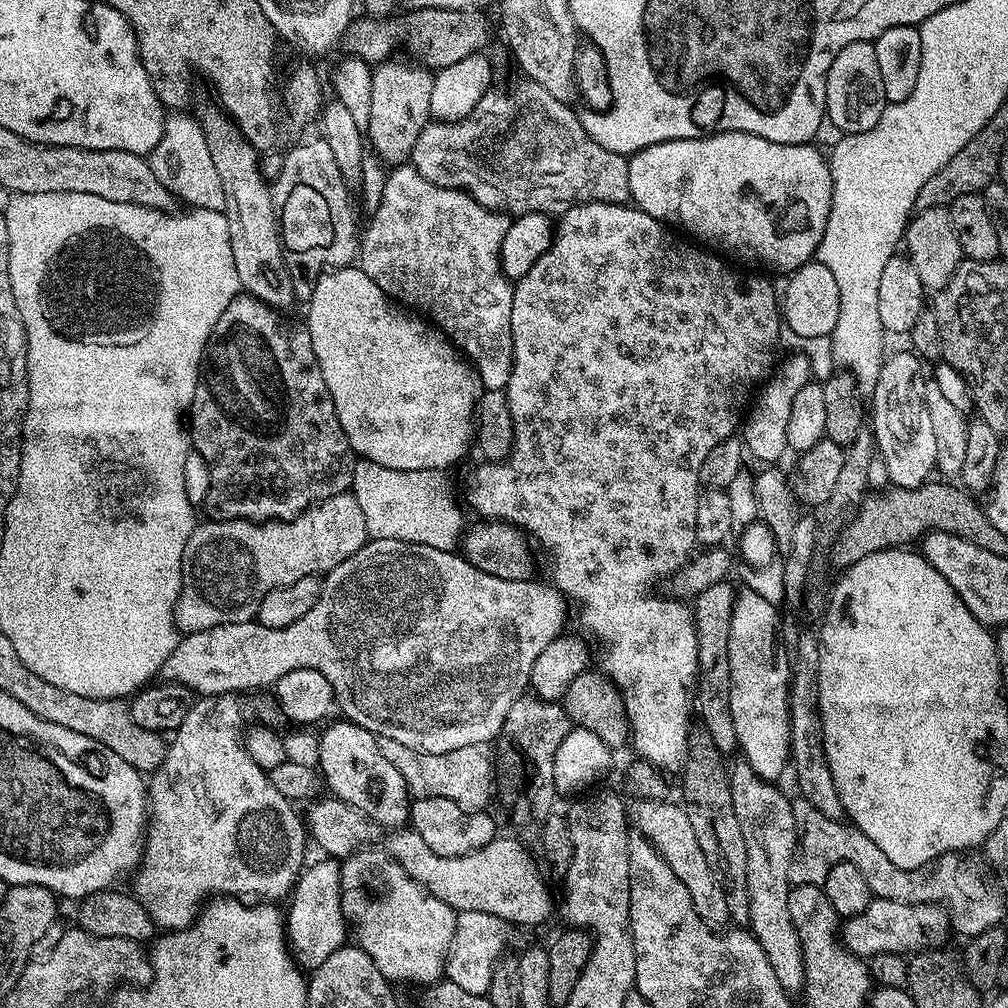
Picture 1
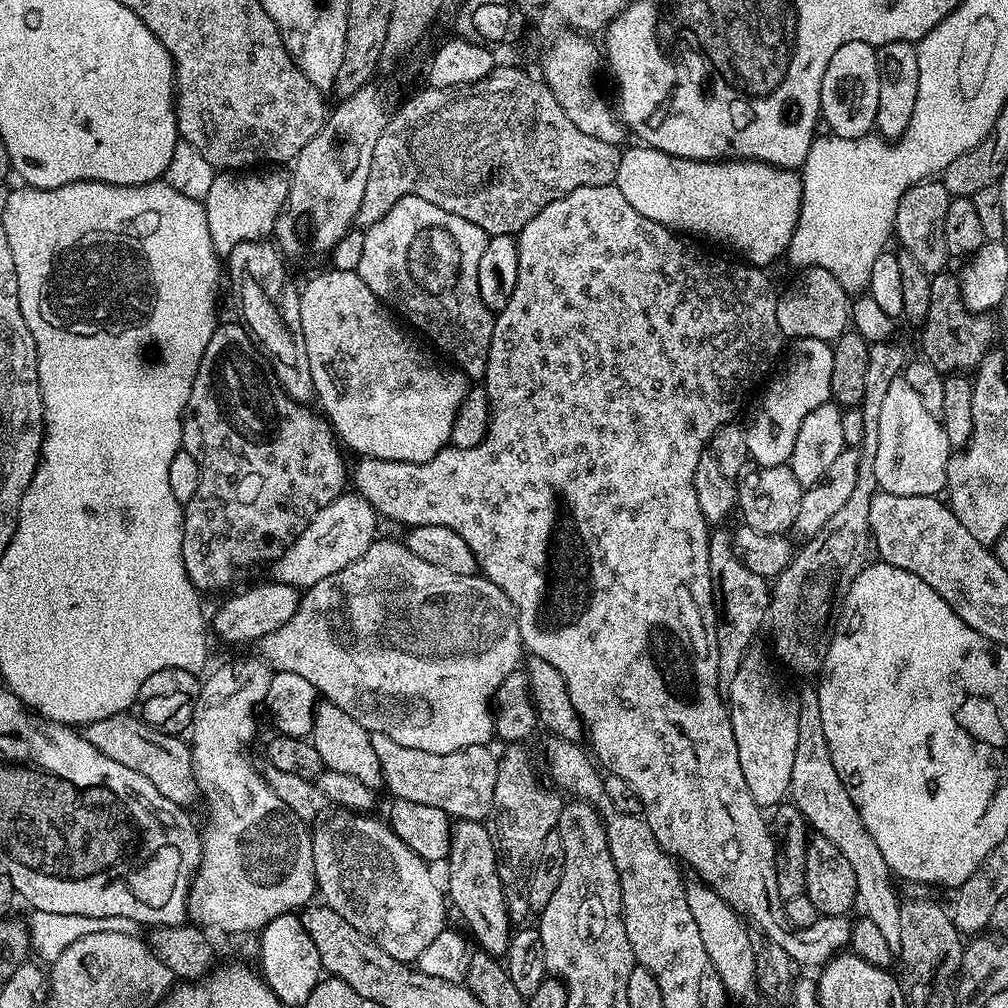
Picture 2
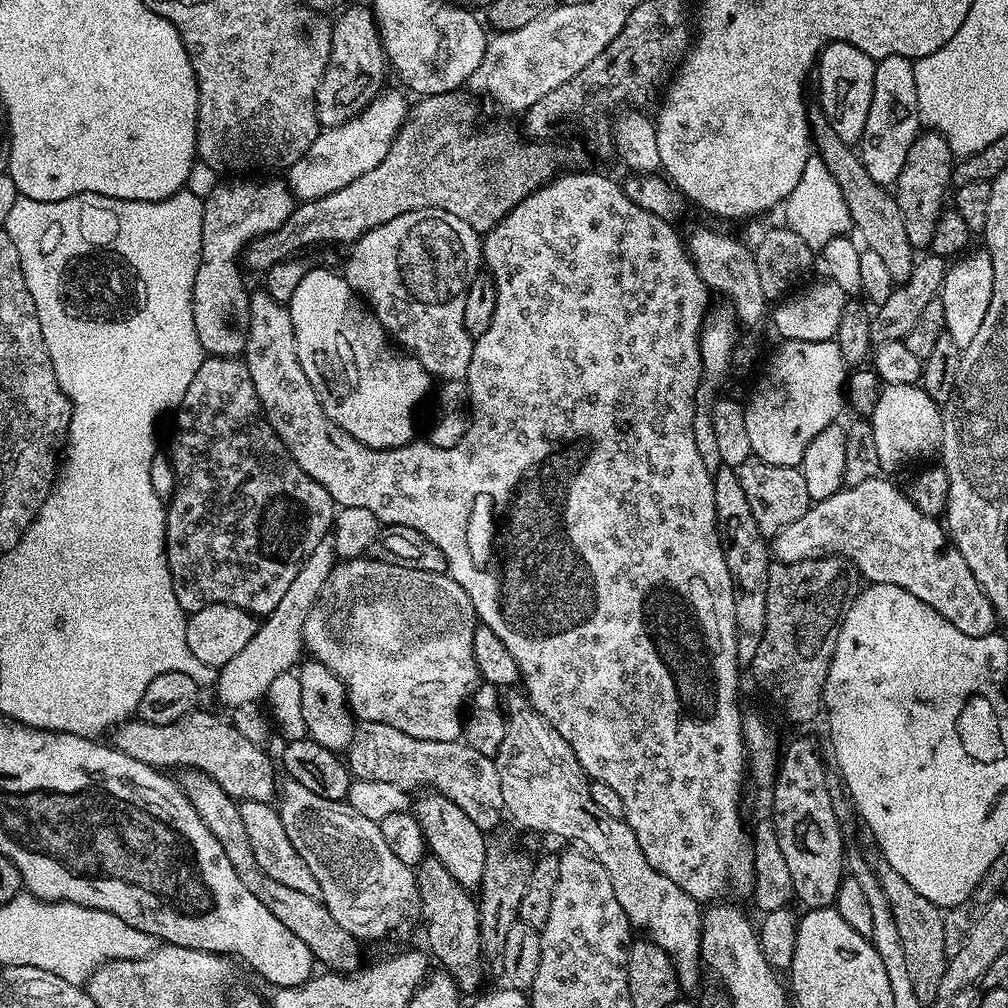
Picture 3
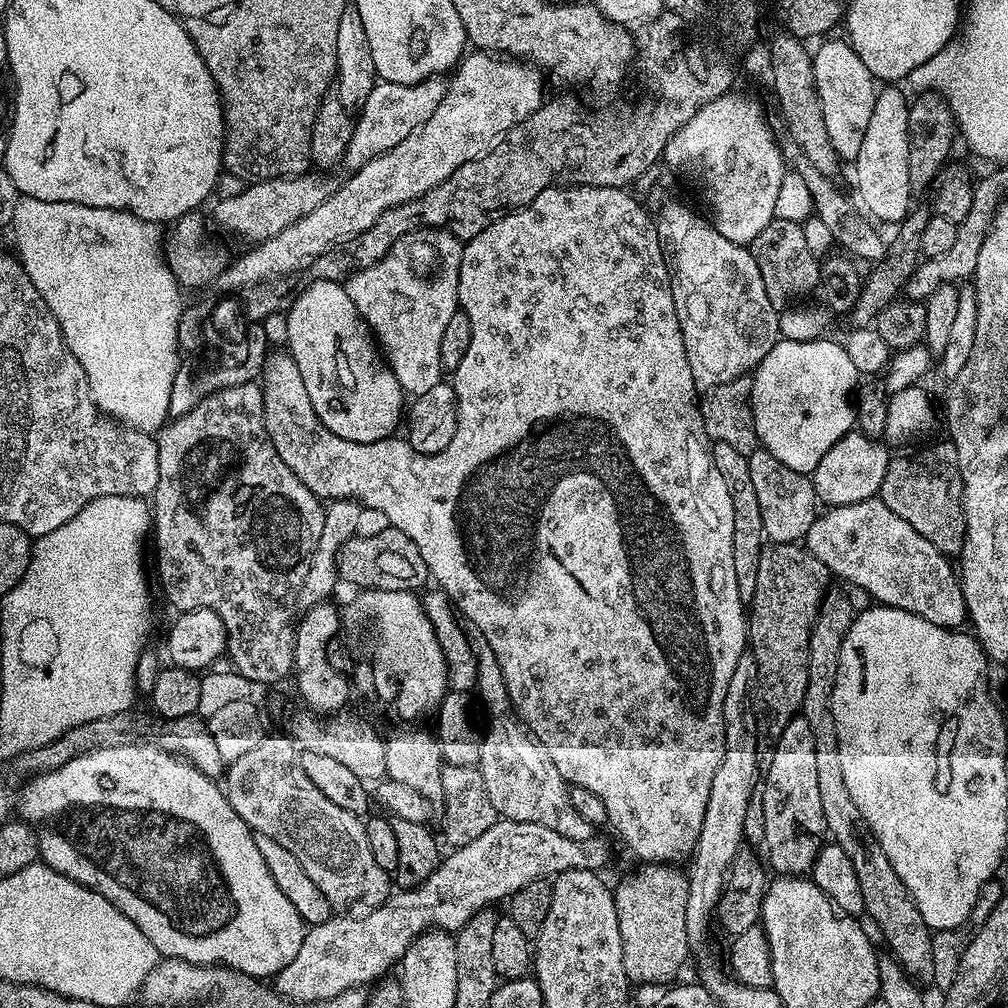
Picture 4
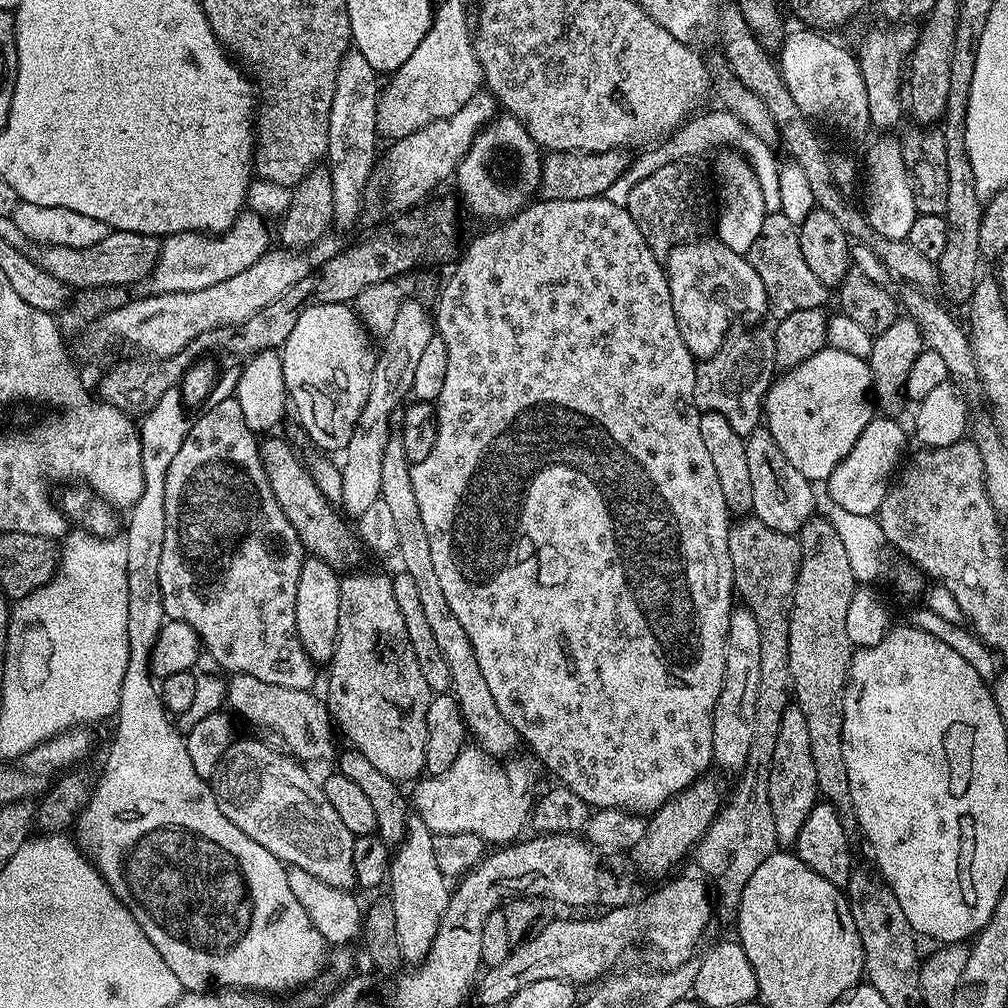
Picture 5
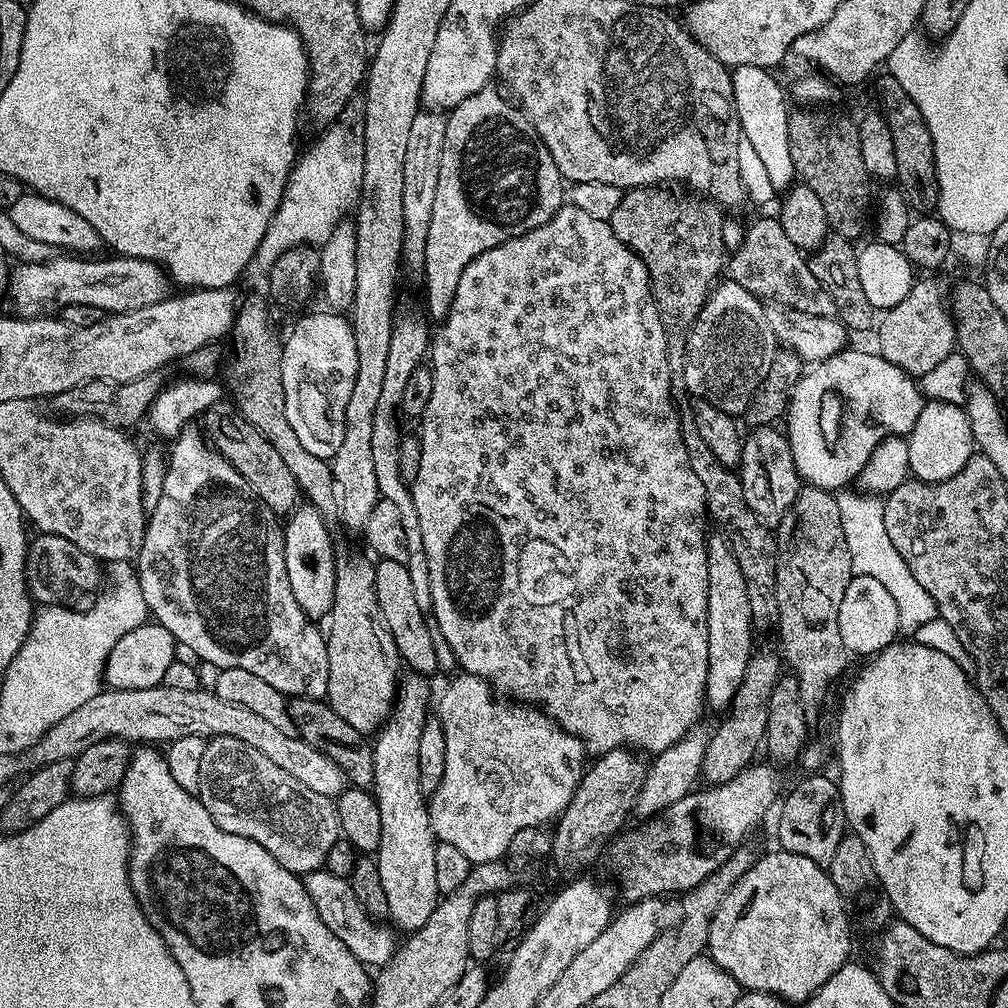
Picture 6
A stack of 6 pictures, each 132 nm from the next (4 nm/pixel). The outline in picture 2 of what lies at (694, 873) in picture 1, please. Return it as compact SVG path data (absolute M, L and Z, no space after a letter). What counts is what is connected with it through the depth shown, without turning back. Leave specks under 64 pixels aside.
M694 880L686 886L687 902L690 914L697 923L698 934L701 935L702 944L706 954L710 954L710 962L724 984L724 991L729 997L744 1000L748 995L757 991L754 968L753 947L750 945L749 929L743 924L742 918L733 908L721 898L708 884Z

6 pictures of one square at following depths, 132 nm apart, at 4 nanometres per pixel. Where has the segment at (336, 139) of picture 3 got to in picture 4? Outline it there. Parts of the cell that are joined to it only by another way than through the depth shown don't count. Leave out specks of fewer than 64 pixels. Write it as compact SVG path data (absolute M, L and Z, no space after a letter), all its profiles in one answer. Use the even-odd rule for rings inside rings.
M440 78L424 80L421 84L386 84L376 82L370 90L370 96L366 98L365 104L358 109L352 125L352 137L345 148L343 167L355 170L366 166L374 158L386 154L402 138L408 137L411 132L430 118L434 110L438 110L438 102L444 97L445 81ZM328 174L312 175L283 176L249 183L238 194L217 199L212 216L222 231L229 232L240 240L249 240L249 245L261 244L264 240L274 238L274 234L282 234L286 226L294 226L298 218L306 218L310 210L315 210L317 206L322 206L322 202L326 202L332 193L334 181Z

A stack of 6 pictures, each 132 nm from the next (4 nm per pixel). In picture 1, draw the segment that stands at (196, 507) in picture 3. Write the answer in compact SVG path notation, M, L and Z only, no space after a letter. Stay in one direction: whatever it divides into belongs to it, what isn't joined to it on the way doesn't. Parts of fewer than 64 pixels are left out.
M238 294L222 310L222 318L212 328L208 335L208 345L204 347L204 362L200 369L200 381L194 390L194 398L190 409L190 444L206 462L210 470L210 490L206 490L206 498L202 505L203 514L210 520L251 520L253 522L271 522L274 520L293 520L301 516L306 509L324 500L334 498L338 494L349 491L354 478L354 466L358 459L353 452L350 442L343 434L332 436L334 424L330 416L330 404L326 382L322 378L322 370L314 358L312 343L307 331L303 327L287 328L280 321L281 313L275 308L270 308L260 300L247 294Z

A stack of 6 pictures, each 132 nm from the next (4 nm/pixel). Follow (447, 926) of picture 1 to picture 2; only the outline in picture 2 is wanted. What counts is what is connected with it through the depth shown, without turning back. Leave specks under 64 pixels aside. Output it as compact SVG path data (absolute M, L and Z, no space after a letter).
M348 810L337 813L329 820L321 819L315 825L317 828L311 829L314 874L323 903L342 914L342 918L346 918L354 930L371 936L378 946L382 946L382 950L386 950L386 954L405 962L415 962L422 950L426 950L426 946L430 946L430 942L434 942L434 938L438 938L438 934L446 927L446 896L441 885L440 888L436 885L426 861L418 858L418 854L414 854L414 850L410 850L383 819L371 820L371 815L353 814Z

